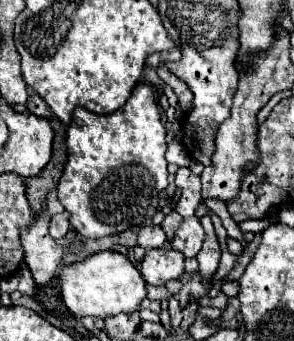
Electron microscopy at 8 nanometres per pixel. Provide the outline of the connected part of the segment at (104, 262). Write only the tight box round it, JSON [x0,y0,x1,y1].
[59,250,147,316]

